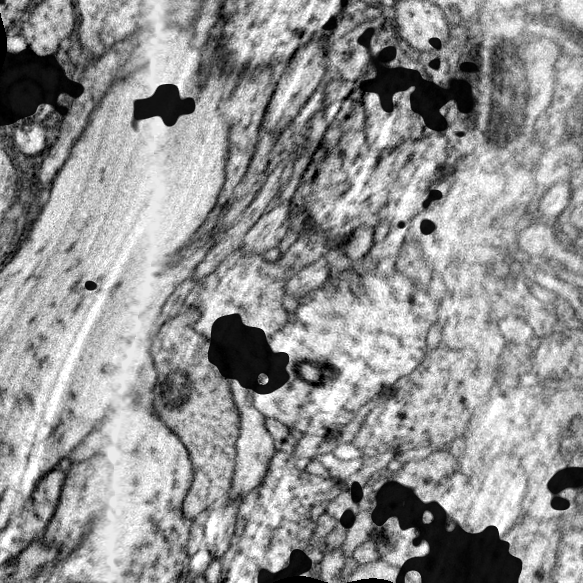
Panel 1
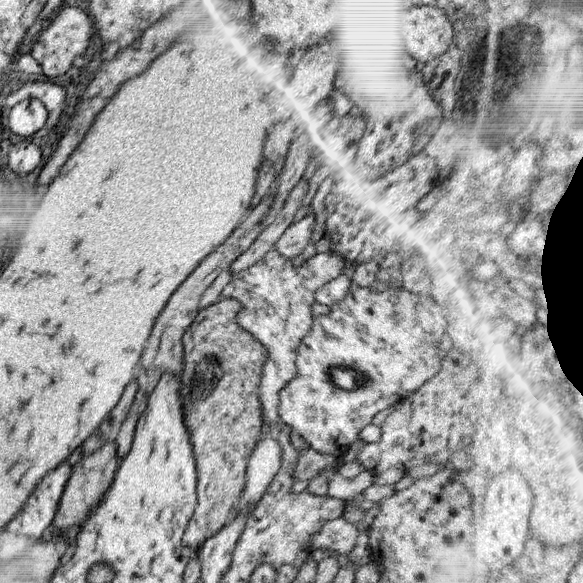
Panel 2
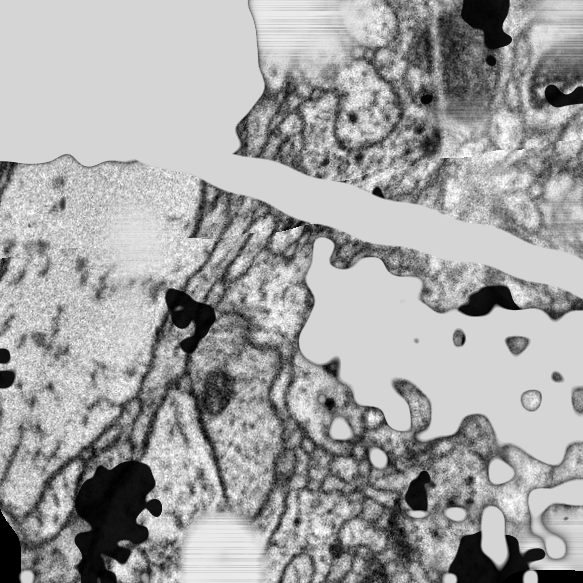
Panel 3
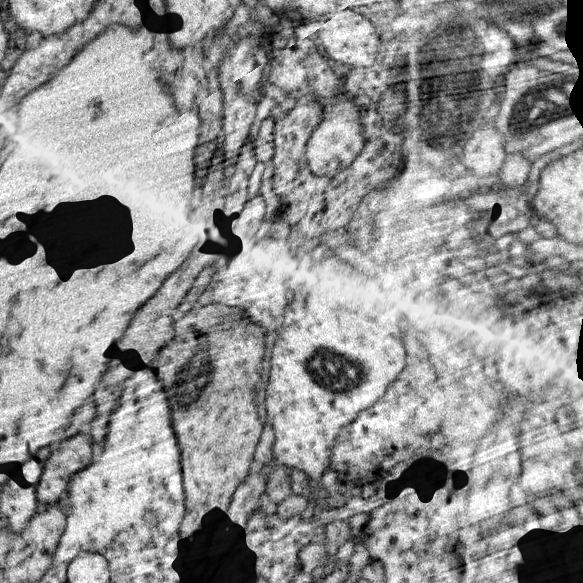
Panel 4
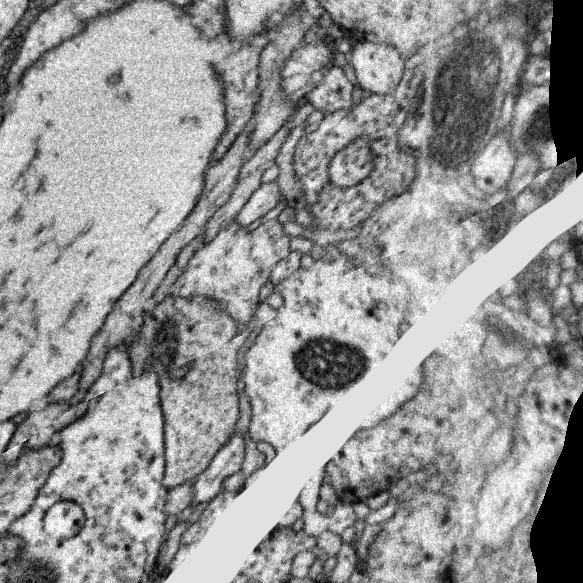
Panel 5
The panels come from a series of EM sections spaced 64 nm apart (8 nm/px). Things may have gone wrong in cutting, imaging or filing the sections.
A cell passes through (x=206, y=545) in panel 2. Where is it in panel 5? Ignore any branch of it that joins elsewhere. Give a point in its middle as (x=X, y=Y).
(x=229, y=460)

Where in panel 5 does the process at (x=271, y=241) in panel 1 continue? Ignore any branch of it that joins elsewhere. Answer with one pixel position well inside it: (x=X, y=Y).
(x=267, y=197)

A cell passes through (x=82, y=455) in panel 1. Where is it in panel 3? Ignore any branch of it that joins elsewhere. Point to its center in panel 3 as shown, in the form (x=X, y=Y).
(x=122, y=431)

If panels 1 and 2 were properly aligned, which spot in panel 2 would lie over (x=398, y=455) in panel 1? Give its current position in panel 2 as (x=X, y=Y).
(x=401, y=472)

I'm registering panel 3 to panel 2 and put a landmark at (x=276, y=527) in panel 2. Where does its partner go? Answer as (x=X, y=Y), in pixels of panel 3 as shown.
(x=306, y=521)

